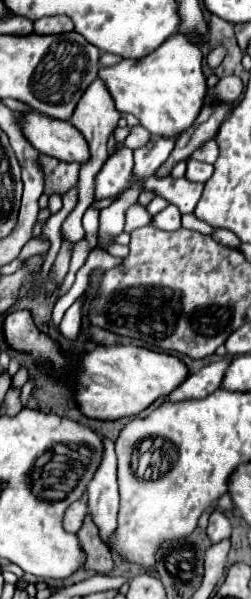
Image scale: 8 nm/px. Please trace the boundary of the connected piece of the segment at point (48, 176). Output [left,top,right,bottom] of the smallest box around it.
[39,156,79,194]

